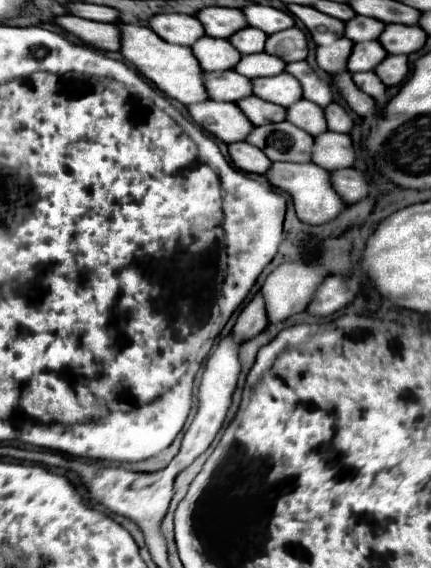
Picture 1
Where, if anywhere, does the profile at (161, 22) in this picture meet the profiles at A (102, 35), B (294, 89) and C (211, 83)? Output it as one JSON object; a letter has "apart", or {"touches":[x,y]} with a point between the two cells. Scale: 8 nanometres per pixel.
{"A":"apart","B":"apart","C":"apart"}

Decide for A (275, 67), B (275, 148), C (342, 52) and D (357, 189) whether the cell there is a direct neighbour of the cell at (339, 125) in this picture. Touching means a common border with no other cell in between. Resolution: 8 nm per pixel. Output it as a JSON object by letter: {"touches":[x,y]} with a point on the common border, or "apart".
{"A":"apart","B":"apart","C":"apart","D":"apart"}

